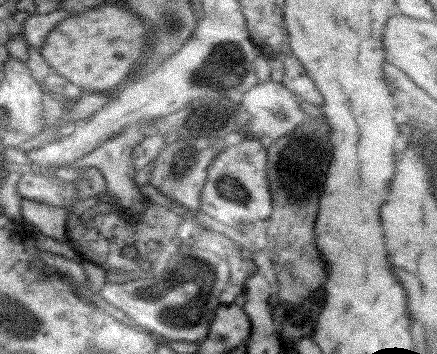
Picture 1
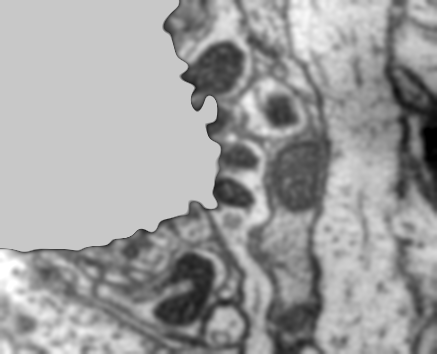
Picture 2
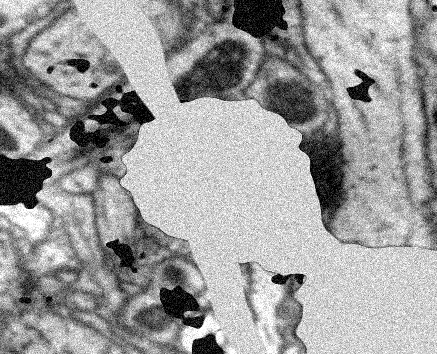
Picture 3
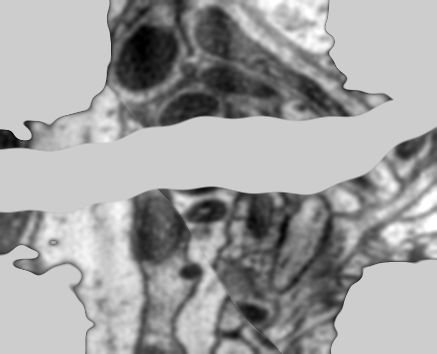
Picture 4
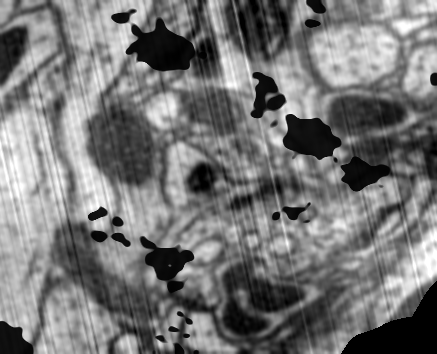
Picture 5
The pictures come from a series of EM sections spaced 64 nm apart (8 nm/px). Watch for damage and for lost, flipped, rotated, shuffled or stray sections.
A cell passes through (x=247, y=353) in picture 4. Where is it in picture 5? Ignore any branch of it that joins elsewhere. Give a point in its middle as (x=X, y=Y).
(x=202, y=335)

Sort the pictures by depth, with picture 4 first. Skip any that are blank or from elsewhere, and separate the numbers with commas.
4, 3, 2, 1, 5

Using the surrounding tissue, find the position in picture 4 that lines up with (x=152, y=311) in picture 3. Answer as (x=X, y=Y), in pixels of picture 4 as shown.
(x=257, y=310)

